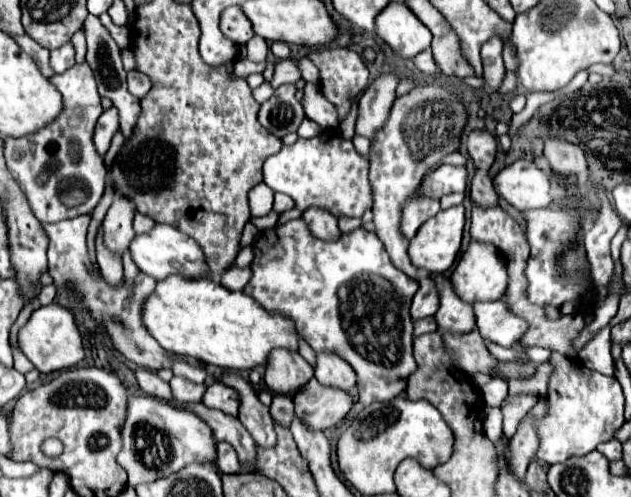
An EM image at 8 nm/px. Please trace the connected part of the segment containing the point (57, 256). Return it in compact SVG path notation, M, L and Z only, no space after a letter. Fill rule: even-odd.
M75 216L63 222L55 224L45 224L45 232L49 236L49 248L47 248L47 258L49 258L49 274L53 278L53 284L57 288L69 288L75 290L81 298L81 308L91 314L91 318L103 326L105 334L111 338L113 348L133 362L139 368L145 370L161 370L161 368L171 368L171 362L175 358L173 352L167 352L165 348L159 346L153 336L145 330L145 324L141 320L143 314L143 304L149 298L149 294L155 290L155 280L149 278L147 274L139 272L133 286L129 288L125 280L119 286L111 286L105 282L105 278L93 268L89 250L87 250L87 228L89 228L91 216Z

